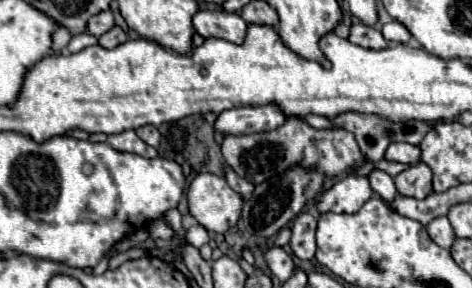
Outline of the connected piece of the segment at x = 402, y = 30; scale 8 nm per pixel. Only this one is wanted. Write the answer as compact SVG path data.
M398 21L386 23L386 25L382 27L382 35L384 35L384 39L390 41L390 43L408 43L408 39L412 37L412 35L406 31L406 27L404 27L402 23L398 23Z

